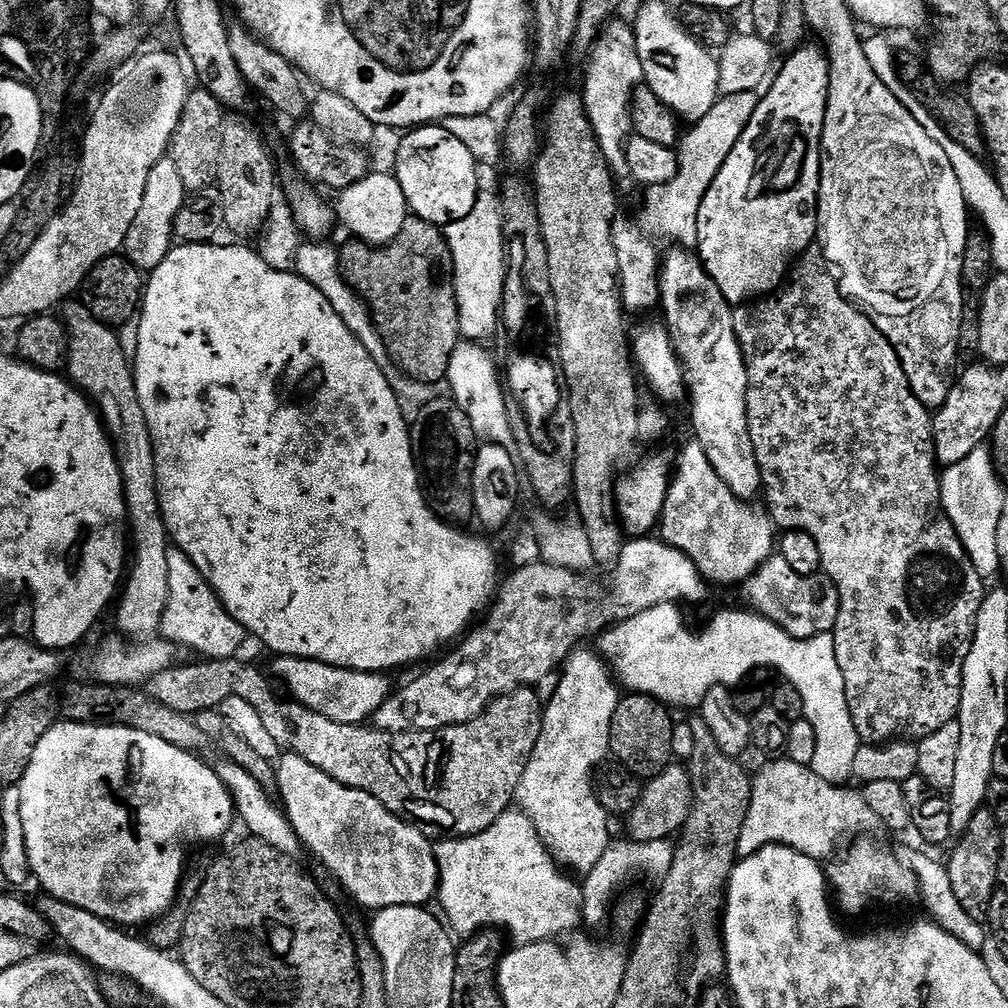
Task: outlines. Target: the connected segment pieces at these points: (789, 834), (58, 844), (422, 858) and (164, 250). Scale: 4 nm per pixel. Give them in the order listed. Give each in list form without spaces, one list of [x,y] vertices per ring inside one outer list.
[[[787,758],[773,760],[776,760],[773,764],[752,776],[750,810],[746,822],[742,822],[742,834],[734,849],[737,857],[754,854],[768,844],[784,844],[824,862],[837,855],[843,836],[877,827],[876,815],[866,806],[863,791],[856,789],[855,792],[852,786],[826,782],[818,778],[809,765]]]
[[[53,730],[42,734],[38,746],[34,746],[34,758],[26,766],[26,774],[20,779],[20,801],[22,802],[22,830],[26,830],[26,854],[28,867],[34,880],[37,880],[49,897],[60,899],[70,906],[81,907],[102,920],[116,926],[126,924],[147,925],[155,922],[173,907],[176,895],[180,892],[180,879],[184,876],[184,859],[188,848],[195,844],[212,844],[220,840],[232,828],[232,820],[237,819],[236,803],[228,792],[228,787],[218,778],[215,767],[203,764],[199,755],[178,750],[154,734],[142,734],[142,730],[76,730],[80,732],[60,732]]]
[[[291,754],[279,757],[275,765],[276,788],[284,801],[284,815],[292,823],[292,829],[300,839],[301,845],[308,848],[324,863],[324,868],[348,891],[348,896],[356,904],[364,908],[379,910],[390,906],[427,905],[428,899],[437,895],[440,886],[440,871],[436,861],[436,850],[433,841],[420,829],[404,820],[399,820],[378,798],[357,788],[346,786],[330,774],[318,770],[318,766],[310,766],[306,758],[298,758]]]
[[[170,158],[158,161],[154,170],[150,170],[150,178],[146,178],[146,194],[142,198],[142,206],[134,217],[134,226],[124,239],[123,255],[141,273],[150,274],[166,258],[166,254],[172,251],[175,237],[175,218],[186,201],[186,193],[182,186],[182,178]]]

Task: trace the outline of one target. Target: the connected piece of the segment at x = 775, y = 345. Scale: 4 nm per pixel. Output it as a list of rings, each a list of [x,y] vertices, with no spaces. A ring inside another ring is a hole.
[[[819,247],[805,250],[775,292],[755,302],[733,307],[732,313],[736,337],[748,367],[748,433],[754,442],[756,465],[760,467],[762,496],[768,499],[767,515],[777,529],[808,532],[810,538],[818,542],[823,575],[832,579],[840,595],[838,622],[832,637],[838,670],[842,670],[842,678],[846,682],[846,702],[850,706],[854,730],[858,730],[861,741],[870,744],[883,744],[897,738],[911,738],[919,742],[925,736],[934,734],[934,730],[942,730],[942,726],[960,715],[962,670],[966,654],[970,654],[976,615],[986,595],[985,577],[980,576],[974,562],[970,562],[962,542],[956,537],[950,518],[944,513],[944,505],[940,503],[941,473],[932,445],[933,413],[922,402],[918,402],[914,390],[910,390],[906,370],[902,370],[902,362],[894,346],[890,346],[878,326],[874,326],[868,313],[841,292],[837,273]]]

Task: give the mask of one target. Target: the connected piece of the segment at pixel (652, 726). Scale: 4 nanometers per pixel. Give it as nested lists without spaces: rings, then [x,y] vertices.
[[[639,694],[625,695],[618,702],[618,710],[614,710],[614,722],[610,722],[610,752],[615,763],[621,764],[626,770],[630,770],[641,781],[647,782],[653,776],[662,774],[669,764],[673,763],[672,743],[674,742],[674,730],[676,724],[672,720],[673,713],[669,705],[661,704],[652,696]]]

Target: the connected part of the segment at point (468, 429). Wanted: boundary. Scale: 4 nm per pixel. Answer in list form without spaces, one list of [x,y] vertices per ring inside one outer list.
[[[437,398],[429,404],[423,405],[420,412],[410,424],[412,434],[412,453],[416,459],[416,473],[420,475],[420,486],[424,490],[424,498],[429,508],[440,517],[441,520],[453,526],[468,526],[473,523],[476,516],[474,490],[472,489],[472,475],[475,470],[476,451],[478,449],[478,434],[474,426],[470,426],[470,418],[456,405],[451,398]]]

